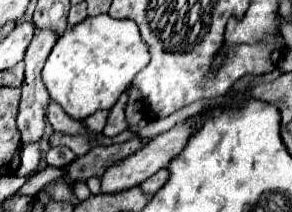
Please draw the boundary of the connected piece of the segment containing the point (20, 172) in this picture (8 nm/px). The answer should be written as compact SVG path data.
M34 142L34 144L26 144L24 148L22 148L22 160L20 160L20 168L16 170L16 176L22 176L22 178L26 178L26 176L30 176L32 172L36 172L36 168L38 168L38 162L40 162L40 150L38 150L38 142Z

